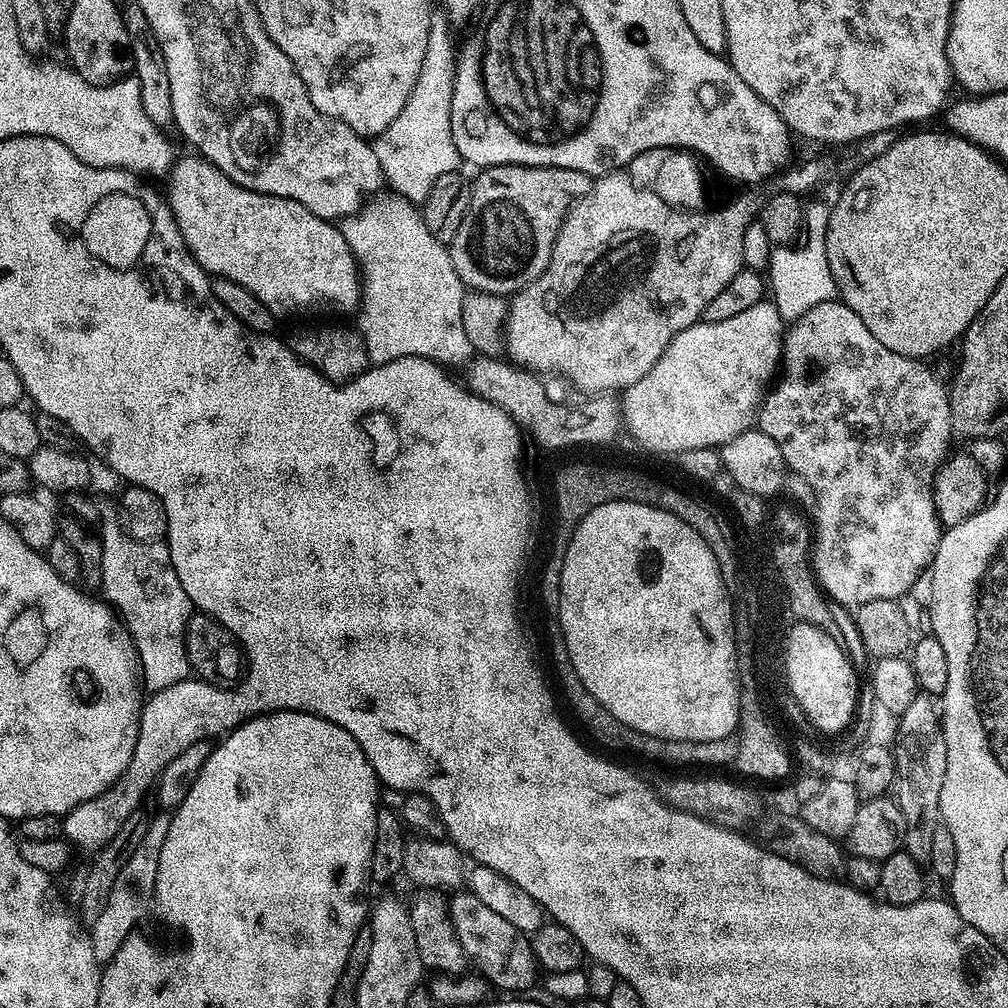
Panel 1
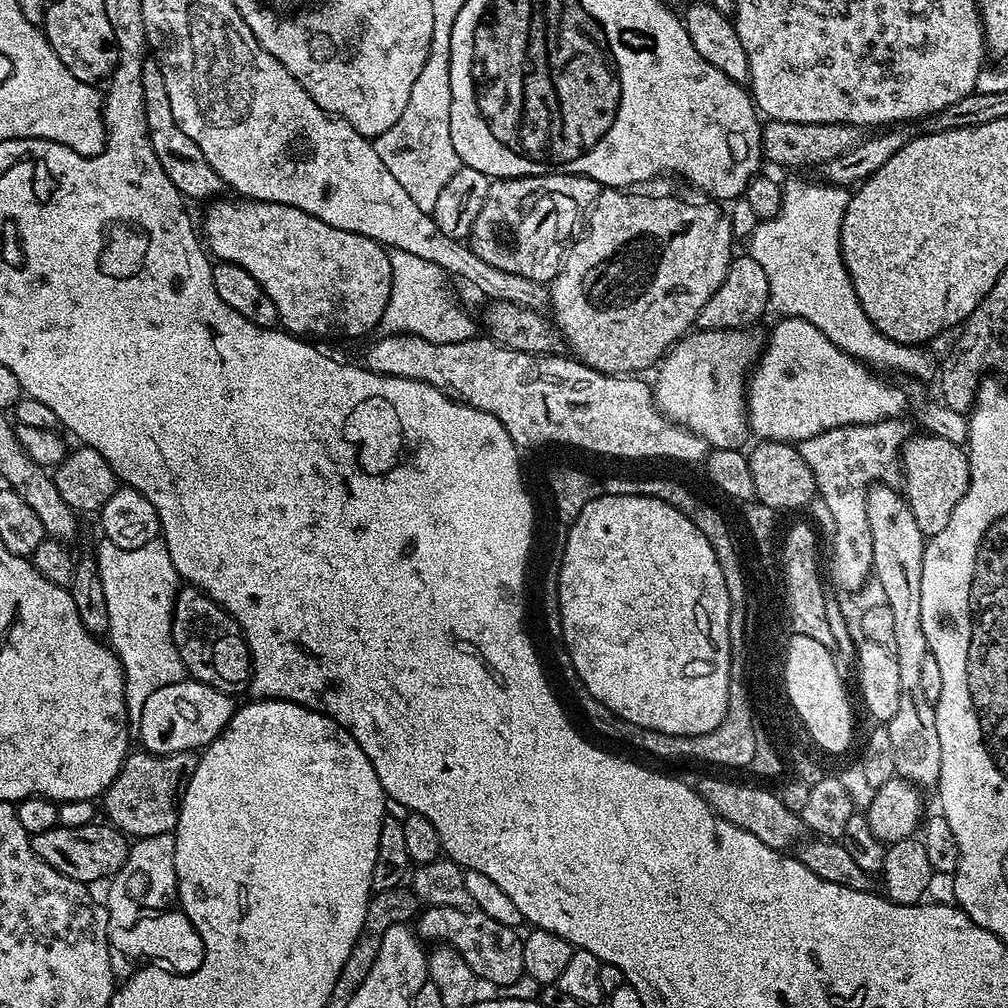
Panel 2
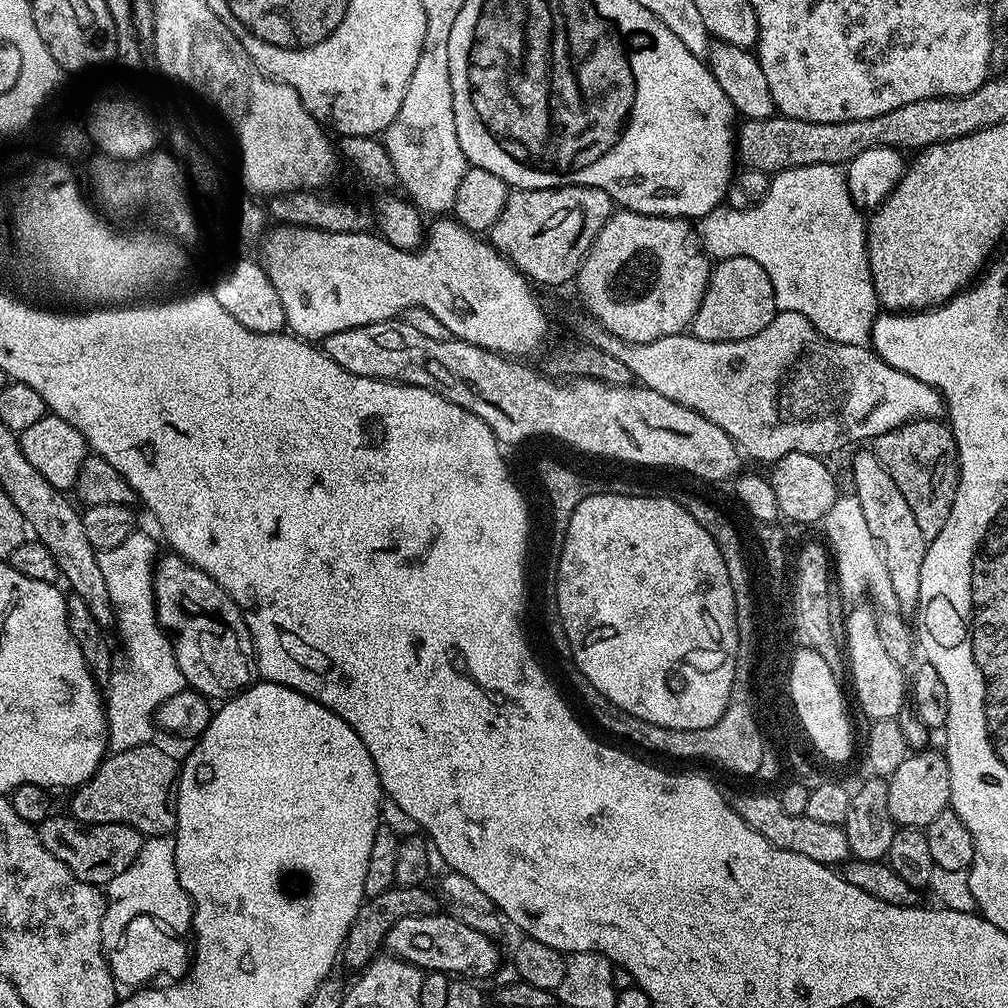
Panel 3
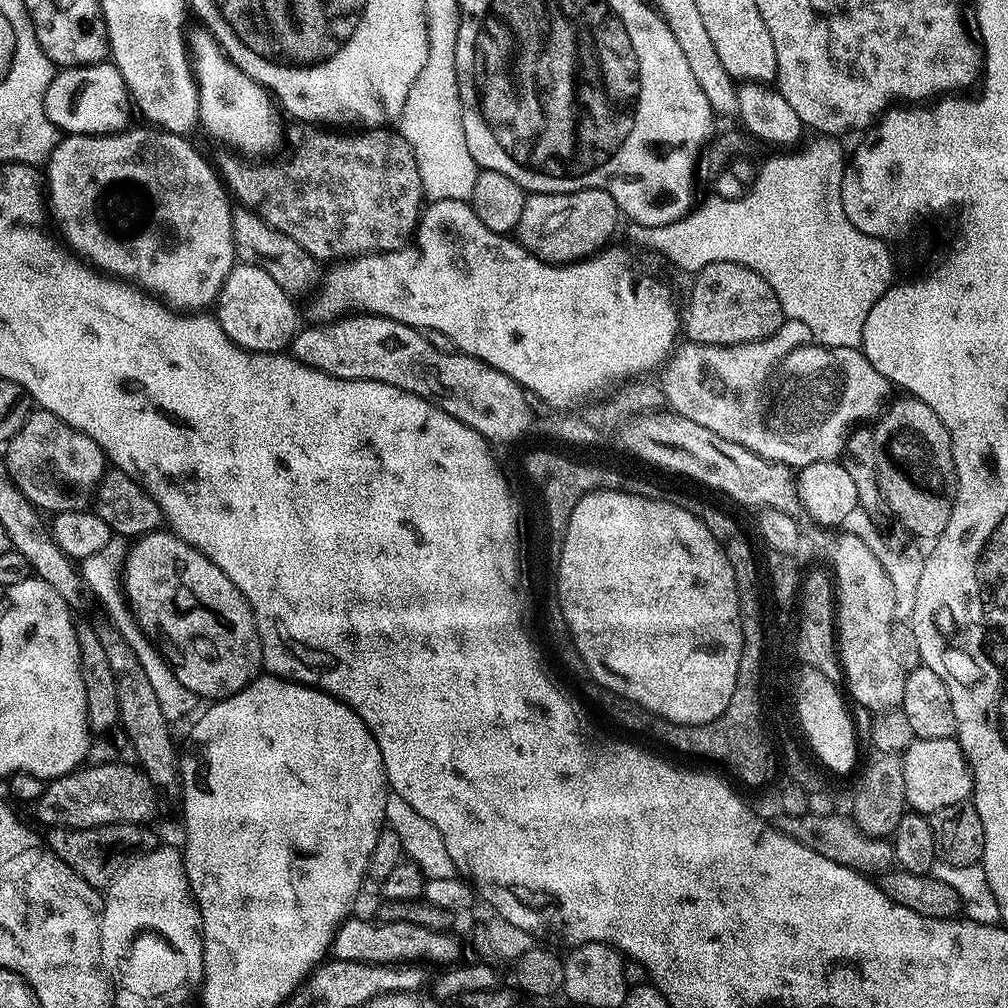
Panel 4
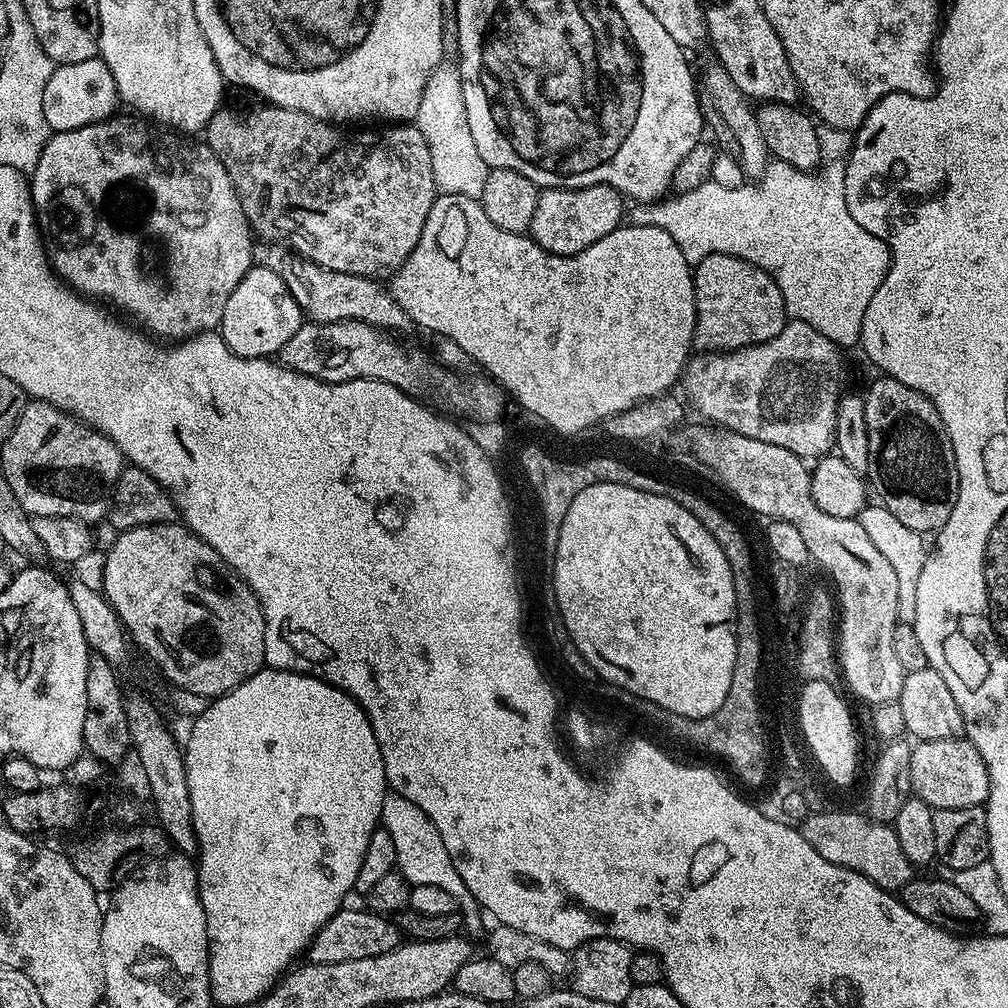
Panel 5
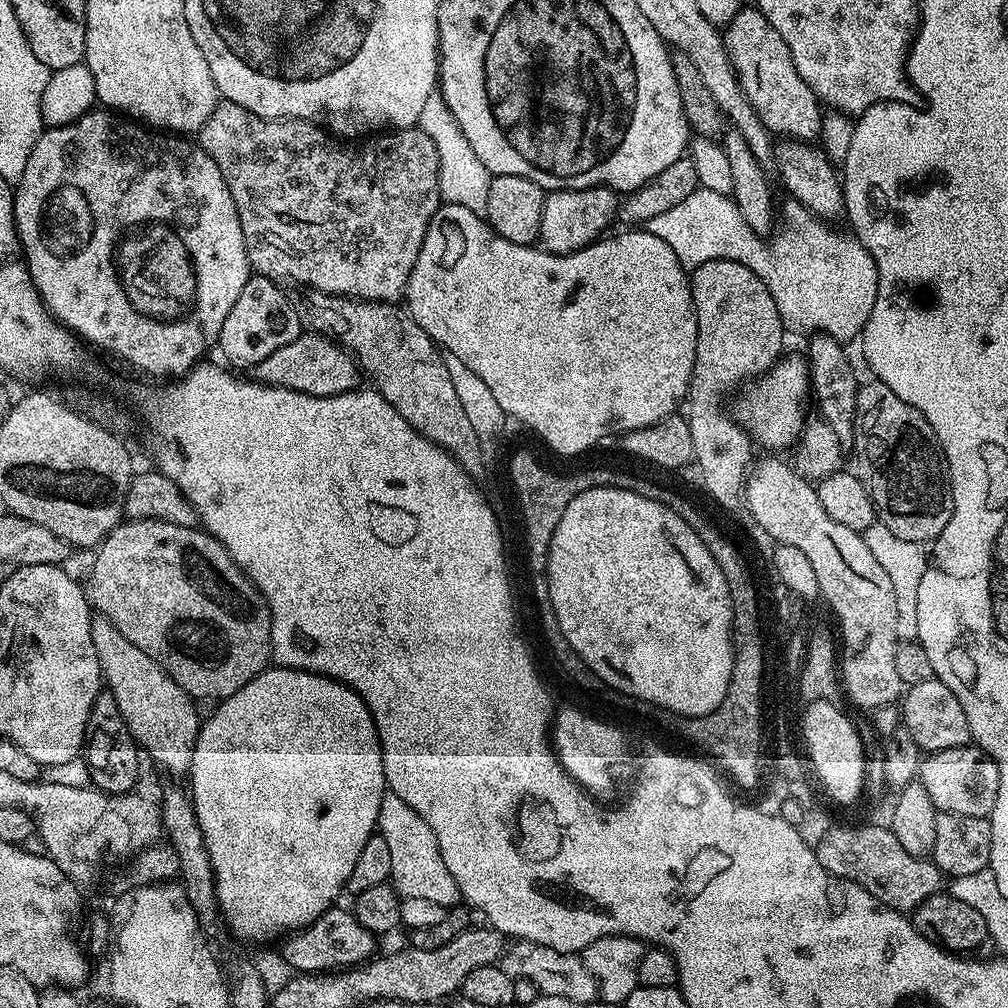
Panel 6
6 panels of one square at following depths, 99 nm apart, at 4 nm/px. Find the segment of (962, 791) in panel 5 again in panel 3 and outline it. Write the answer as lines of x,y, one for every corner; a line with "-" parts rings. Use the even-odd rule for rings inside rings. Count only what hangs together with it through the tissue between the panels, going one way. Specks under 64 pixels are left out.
913,751
902,762
902,766
898,766
898,770
887,777
890,818
901,828
927,829
928,824
938,818
938,814
949,811
950,766
943,751
932,751

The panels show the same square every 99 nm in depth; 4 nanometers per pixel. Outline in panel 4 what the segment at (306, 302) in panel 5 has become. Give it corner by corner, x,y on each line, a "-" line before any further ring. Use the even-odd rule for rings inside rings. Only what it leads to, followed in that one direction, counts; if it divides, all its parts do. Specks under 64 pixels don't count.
243,206
233,207
231,211
232,237
237,261
266,270
266,274
270,274
270,278
274,278
274,282
278,282
278,286
282,286
282,290
290,294
304,291
316,276
316,257
311,256
302,246
298,246
294,238
282,234
282,230
274,230
274,226
270,226
258,213

